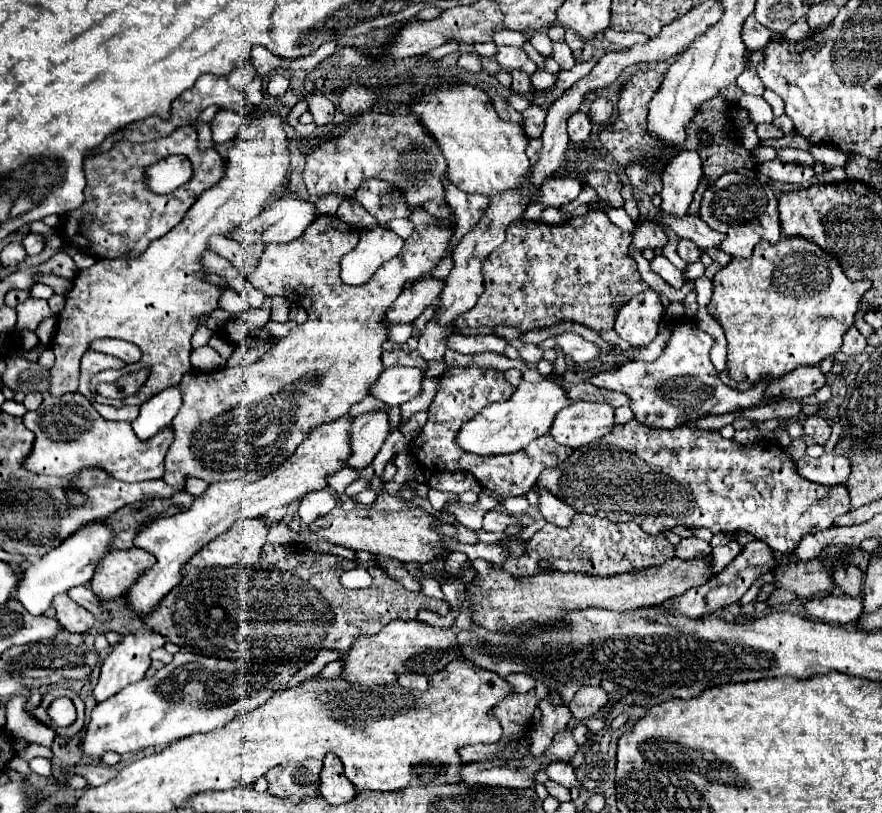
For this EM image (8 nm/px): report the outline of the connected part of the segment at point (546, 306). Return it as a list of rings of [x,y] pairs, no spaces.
[[[588,212],[586,216],[576,216],[558,226],[548,226],[544,222],[514,220],[506,228],[506,240],[496,248],[482,264],[484,292],[476,306],[464,316],[456,318],[458,328],[480,328],[480,326],[516,326],[522,332],[532,328],[552,326],[562,320],[574,320],[596,332],[610,330],[614,326],[614,316],[622,304],[632,296],[644,292],[648,284],[640,278],[636,262],[628,256],[632,236],[616,228],[606,212]]]

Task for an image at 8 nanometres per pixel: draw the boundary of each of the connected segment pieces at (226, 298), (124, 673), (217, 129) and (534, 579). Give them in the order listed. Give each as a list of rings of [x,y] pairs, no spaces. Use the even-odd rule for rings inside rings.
[[[228,288],[228,290],[222,292],[222,296],[220,296],[220,308],[228,310],[228,312],[244,314],[248,312],[250,305],[238,292],[234,292],[234,288]]]
[[[134,630],[122,642],[118,642],[116,648],[108,654],[108,658],[102,664],[100,678],[98,678],[98,684],[94,688],[96,702],[104,702],[108,696],[114,696],[122,688],[126,688],[128,684],[134,684],[134,682],[142,680],[146,668],[150,666],[150,652],[156,650],[156,648],[162,648],[164,644],[166,644],[164,636],[160,636],[154,630]]]
[[[220,110],[210,122],[210,128],[212,128],[212,140],[216,144],[224,144],[238,136],[238,132],[244,128],[244,118],[232,110]]]
[[[672,558],[660,566],[640,568],[636,572],[624,572],[612,576],[590,576],[582,572],[552,572],[552,574],[520,578],[520,582],[512,576],[508,580],[508,572],[494,570],[494,566],[486,560],[474,560],[474,568],[480,572],[480,580],[474,582],[476,588],[468,590],[466,600],[470,600],[474,606],[472,620],[492,632],[518,632],[528,622],[560,618],[568,612],[586,608],[628,612],[634,608],[638,610],[638,608],[658,606],[664,600],[676,598],[684,594],[688,588],[706,584],[716,576],[714,564],[704,558],[692,558],[692,560]]]

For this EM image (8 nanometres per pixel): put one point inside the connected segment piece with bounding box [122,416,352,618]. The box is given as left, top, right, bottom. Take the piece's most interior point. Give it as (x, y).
(174, 540)

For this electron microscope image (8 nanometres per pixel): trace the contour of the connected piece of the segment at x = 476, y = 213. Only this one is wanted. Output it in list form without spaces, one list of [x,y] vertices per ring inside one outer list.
[[[444,180],[446,186],[446,200],[448,206],[454,210],[456,225],[454,226],[454,236],[450,240],[450,249],[453,250],[468,233],[486,214],[490,200],[486,196],[468,196],[466,192],[460,192],[456,186],[452,186],[450,180]]]

